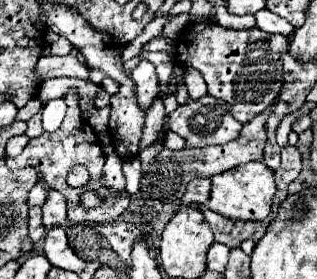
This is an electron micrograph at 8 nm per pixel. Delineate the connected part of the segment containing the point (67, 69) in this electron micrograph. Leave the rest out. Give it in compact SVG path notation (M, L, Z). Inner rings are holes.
M73 50L69 56L43 56L39 60L39 64L35 66L35 76L39 80L39 84L43 84L49 78L59 78L59 76L69 76L69 78L81 78L81 80L89 80L95 84L103 82L103 74L98 69L90 69L87 64L81 64L75 58L77 50Z

